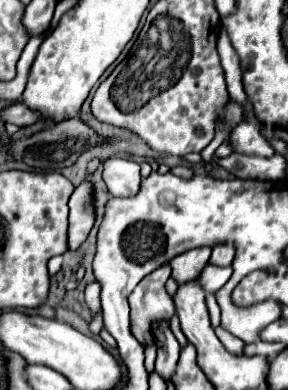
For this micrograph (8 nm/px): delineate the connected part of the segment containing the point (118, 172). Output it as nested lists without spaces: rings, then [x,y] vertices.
[[[108,158],[102,162],[102,180],[112,196],[134,196],[140,188],[140,166],[124,158]]]

